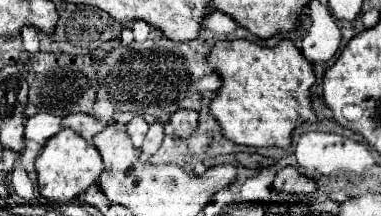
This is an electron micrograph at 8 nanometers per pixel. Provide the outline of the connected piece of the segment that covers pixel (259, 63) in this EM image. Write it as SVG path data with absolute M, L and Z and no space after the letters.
M245 39L217 41L209 61L217 69L223 81L223 87L217 91L217 97L211 101L211 113L215 115L215 119L219 119L221 131L229 141L237 145L249 145L249 147L289 149L291 135L297 125L305 121L309 123L319 121L311 107L311 87L315 83L313 65L303 57L303 53L289 39L283 39L277 47L261 47Z

